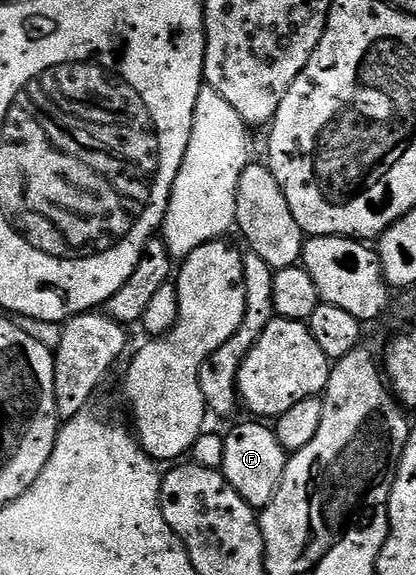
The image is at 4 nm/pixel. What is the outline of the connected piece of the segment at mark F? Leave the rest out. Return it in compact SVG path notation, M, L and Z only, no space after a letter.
M250 421L234 427L224 435L224 457L221 473L226 480L255 509L267 507L276 493L286 468L288 453L274 436L273 430L265 422Z

